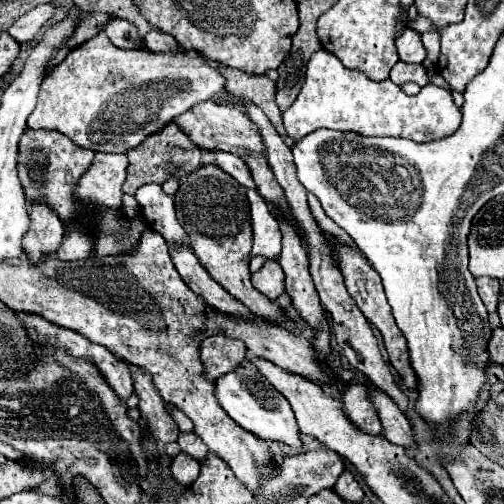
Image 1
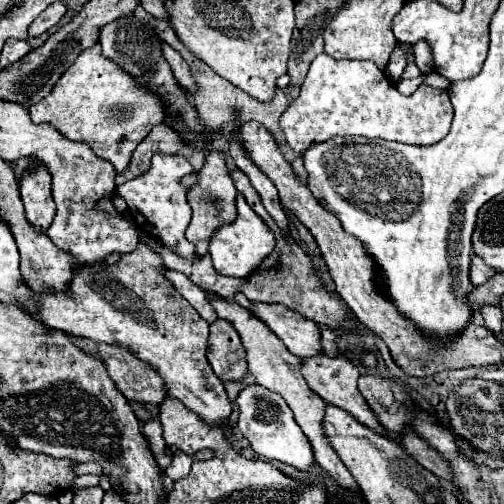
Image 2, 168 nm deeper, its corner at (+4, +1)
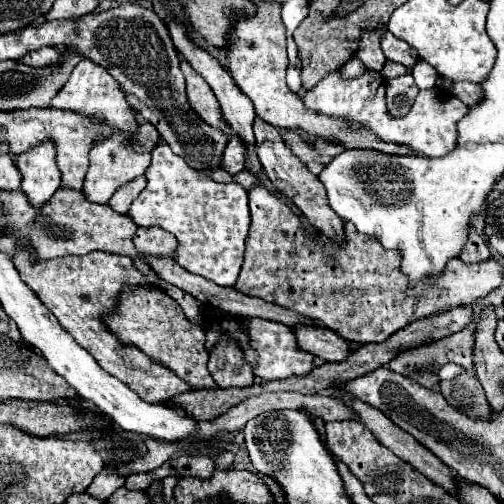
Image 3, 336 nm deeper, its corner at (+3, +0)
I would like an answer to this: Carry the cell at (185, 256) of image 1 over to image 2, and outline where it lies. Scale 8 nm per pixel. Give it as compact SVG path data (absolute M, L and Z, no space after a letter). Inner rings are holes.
M211 294L209 298L211 298L211 304L213 304L215 312L219 314L219 318L229 320L229 322L235 326L235 330L239 332L239 336L241 336L241 340L243 340L243 346L245 346L245 350L247 350L249 372L255 376L257 384L261 384L261 386L265 386L265 388L277 392L279 396L283 396L283 400L285 400L285 402L289 404L289 408L293 410L297 424L301 426L301 430L305 432L305 436L309 438L309 442L311 442L311 446L313 446L317 464L319 464L341 488L359 494L357 482L353 480L353 476L349 474L349 470L347 470L345 464L339 460L337 452L331 448L329 440L327 440L325 434L323 434L323 416L325 416L325 406L327 406L327 404L325 404L317 394L313 394L313 392L309 390L309 386L305 384L305 380L303 380L303 376L301 376L303 358L293 356L293 354L283 346L283 342L281 342L259 318L251 316L251 314L249 314L245 308L241 308L239 304L227 302L227 300L223 300L223 298L215 296L215 294Z

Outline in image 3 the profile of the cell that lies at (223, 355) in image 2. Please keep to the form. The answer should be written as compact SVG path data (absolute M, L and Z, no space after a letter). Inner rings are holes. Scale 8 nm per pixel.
M222 333L218 343L210 351L208 371L218 387L248 387L254 381L250 363L244 357L244 349L238 347L228 333Z

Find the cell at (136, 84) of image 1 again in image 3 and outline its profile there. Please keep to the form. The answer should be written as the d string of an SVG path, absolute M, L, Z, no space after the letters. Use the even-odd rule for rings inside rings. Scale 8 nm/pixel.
M82 59L74 67L66 85L52 99L50 107L68 109L68 111L74 111L80 115L88 115L92 119L100 119L106 127L110 127L110 135L98 135L90 149L90 157L88 157L90 167L88 167L86 181L84 181L86 199L90 199L94 203L108 203L120 185L136 179L138 175L144 175L146 167L150 165L150 157L136 153L130 145L130 141L138 133L136 113L130 107L118 81L114 81L114 77L104 67L100 67L98 63L92 63L90 59Z

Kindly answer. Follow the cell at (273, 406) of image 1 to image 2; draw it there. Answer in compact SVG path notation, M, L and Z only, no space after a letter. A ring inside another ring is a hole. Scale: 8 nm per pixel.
M249 384L239 394L237 406L239 406L237 428L249 440L255 454L259 454L265 460L279 460L279 462L291 464L301 472L311 470L311 466L315 464L311 444L309 444L307 436L303 434L303 430L299 428L299 424L295 422L293 412L289 410L287 402L279 394L267 390L263 386L259 386L259 384Z

